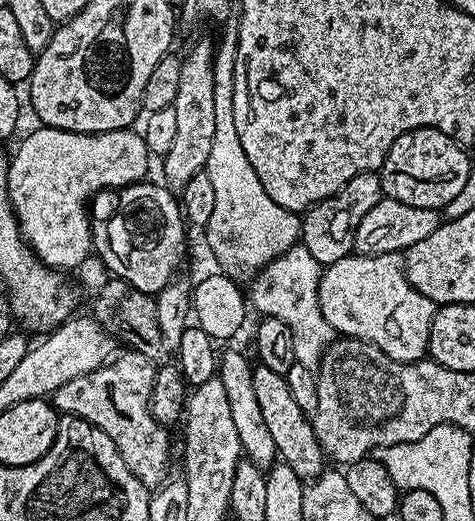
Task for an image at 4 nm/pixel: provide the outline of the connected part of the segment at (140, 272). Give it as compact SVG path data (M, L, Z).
M150 179L140 180L134 185L117 190L118 202L114 205L114 214L103 225L93 226L93 248L117 280L127 281L140 291L156 295L164 287L168 287L170 281L179 276L178 268L186 257L188 225L183 218L179 198L165 184L153 185L151 181Z

